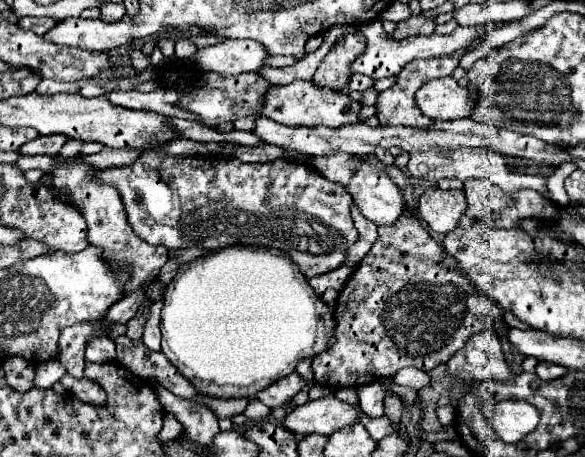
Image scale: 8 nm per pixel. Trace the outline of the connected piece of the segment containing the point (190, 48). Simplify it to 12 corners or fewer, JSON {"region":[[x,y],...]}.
{"region":[[176,39],[180,59],[190,59],[196,45],[190,39]]}

